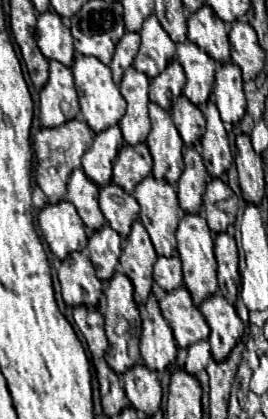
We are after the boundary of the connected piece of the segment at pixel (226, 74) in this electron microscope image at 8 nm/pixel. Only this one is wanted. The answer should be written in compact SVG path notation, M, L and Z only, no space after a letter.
M224 63L218 67L212 101L216 103L224 123L240 123L246 113L246 97L242 91L240 67L236 67L234 63Z

